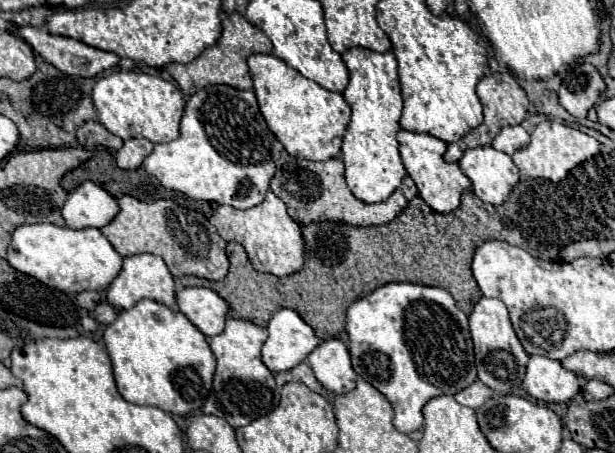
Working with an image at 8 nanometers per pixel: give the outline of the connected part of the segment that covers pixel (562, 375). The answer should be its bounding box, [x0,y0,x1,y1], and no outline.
[521,355,581,403]

